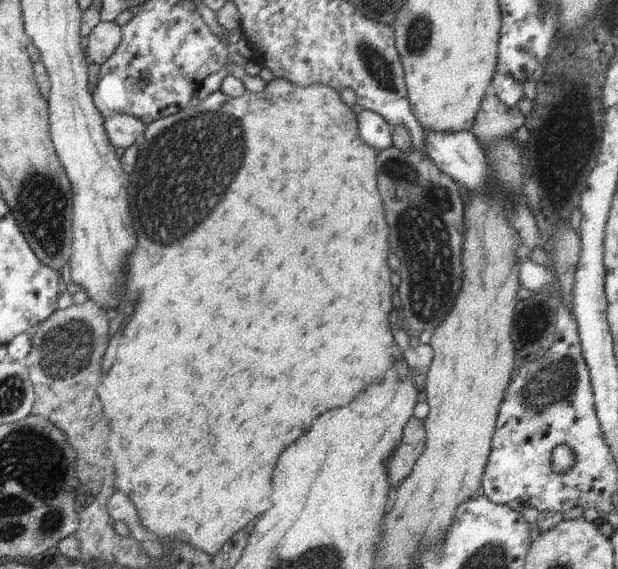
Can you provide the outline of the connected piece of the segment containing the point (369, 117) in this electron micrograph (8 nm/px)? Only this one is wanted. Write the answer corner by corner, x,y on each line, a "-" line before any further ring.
365,110
357,113
357,130
359,130
359,138
375,148
377,151
385,150
392,146
391,126
376,112

